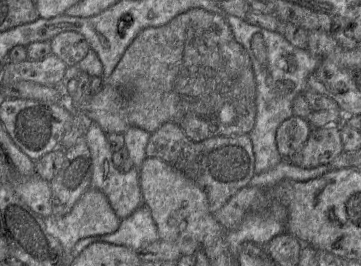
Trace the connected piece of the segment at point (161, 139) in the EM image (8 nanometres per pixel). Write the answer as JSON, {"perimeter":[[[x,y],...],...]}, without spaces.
{"perimeter":[[[168,122],[151,134],[146,146],[146,156],[165,161],[193,180],[205,192],[212,213],[222,208],[238,190],[249,185],[255,174],[255,155],[249,134],[231,137],[214,136],[195,142],[185,135],[178,124]]]}

